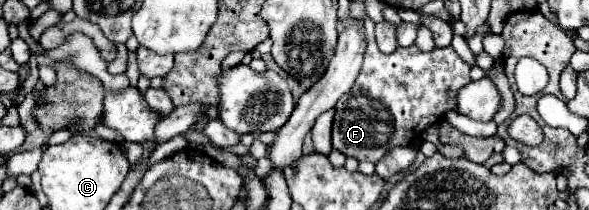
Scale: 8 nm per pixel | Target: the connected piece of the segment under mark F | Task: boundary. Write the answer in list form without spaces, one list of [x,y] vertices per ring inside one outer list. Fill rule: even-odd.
[[[369,17],[363,19],[363,29],[367,41],[363,67],[351,91],[335,105],[331,141],[333,149],[345,157],[377,163],[393,147],[411,145],[419,131],[439,123],[445,113],[457,111],[455,97],[459,89],[471,81],[471,65],[467,65],[453,47],[435,47],[431,53],[423,53],[417,45],[411,45],[397,47],[395,53],[385,55],[375,43],[373,21]]]

